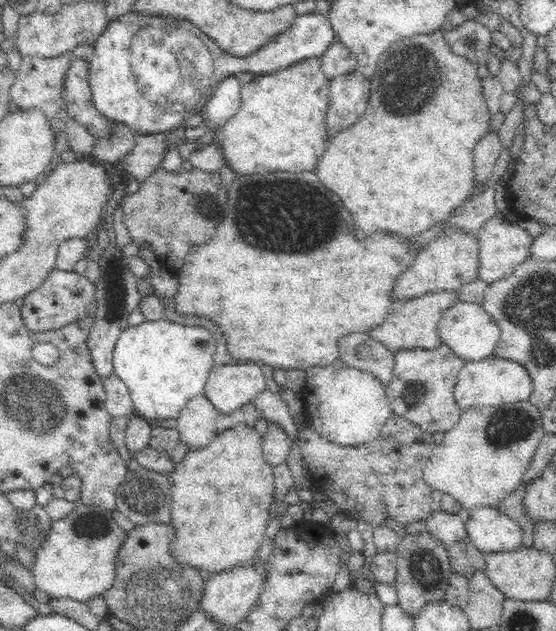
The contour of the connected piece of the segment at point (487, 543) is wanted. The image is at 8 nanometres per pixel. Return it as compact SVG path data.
M493 506L471 510L466 522L468 538L483 554L511 553L523 547L523 529Z

